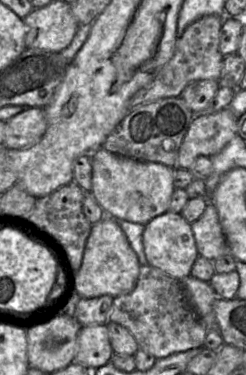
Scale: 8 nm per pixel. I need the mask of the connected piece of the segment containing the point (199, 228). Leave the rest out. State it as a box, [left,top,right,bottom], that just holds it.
[191,203,230,260]

